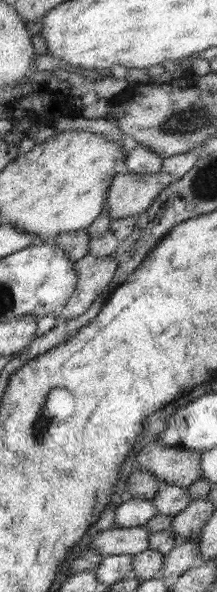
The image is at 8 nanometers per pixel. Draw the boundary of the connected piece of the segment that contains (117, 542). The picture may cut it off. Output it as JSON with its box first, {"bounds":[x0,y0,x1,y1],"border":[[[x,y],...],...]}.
{"bounds":[89,526,150,556],"border":[[[144,526],[134,528],[109,528],[96,533],[90,541],[89,549],[102,556],[135,555],[149,550],[150,532]]]}

